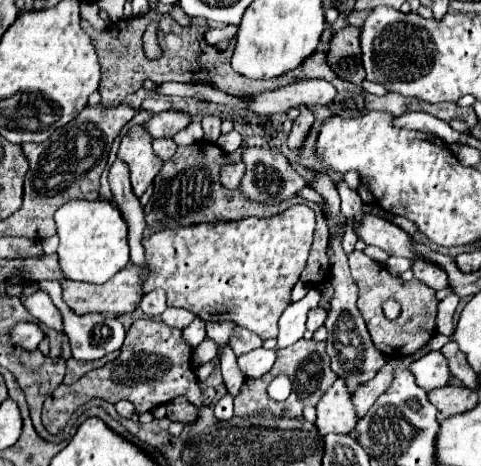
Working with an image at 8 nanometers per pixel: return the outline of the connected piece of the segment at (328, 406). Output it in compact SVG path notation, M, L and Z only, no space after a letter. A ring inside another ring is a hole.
M336 380L334 386L320 398L316 406L316 428L322 436L334 434L350 434L356 426L354 406L350 406L352 394L348 394L344 380Z

